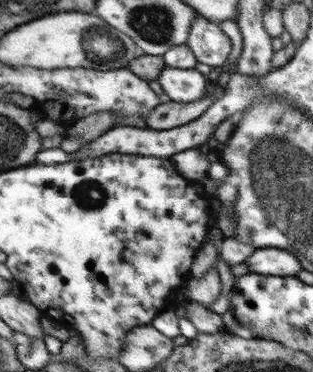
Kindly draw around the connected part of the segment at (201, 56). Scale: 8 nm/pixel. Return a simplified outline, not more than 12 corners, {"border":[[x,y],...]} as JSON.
{"border":[[202,16],[189,40],[197,62],[222,66],[232,42],[221,26]]}

